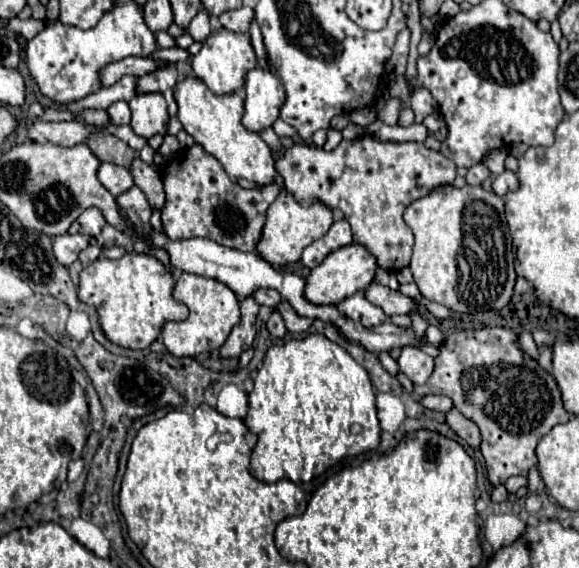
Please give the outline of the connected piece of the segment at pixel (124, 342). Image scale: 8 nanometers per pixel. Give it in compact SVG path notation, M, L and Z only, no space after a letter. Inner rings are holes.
M128 252L118 260L98 258L88 264L80 272L78 298L96 310L100 328L110 342L130 350L144 350L158 338L164 322L178 322L188 316L188 308L172 298L172 288L174 278L162 262L150 254Z

